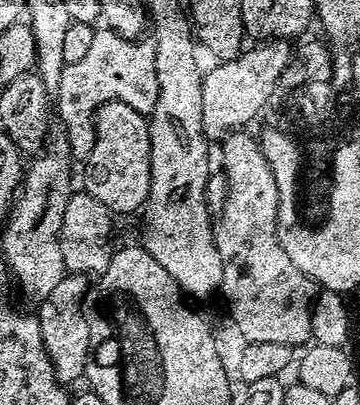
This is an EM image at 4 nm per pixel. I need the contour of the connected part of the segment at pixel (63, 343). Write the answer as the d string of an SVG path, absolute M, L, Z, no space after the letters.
M82 275L62 277L60 283L56 283L56 287L52 287L52 295L45 297L36 309L40 331L44 335L44 345L52 359L52 367L56 371L58 380L63 383L71 383L70 381L81 382L88 363L88 355L90 354L90 320L86 318L87 306L84 304L88 297L88 284L86 285L86 281L87 278Z

